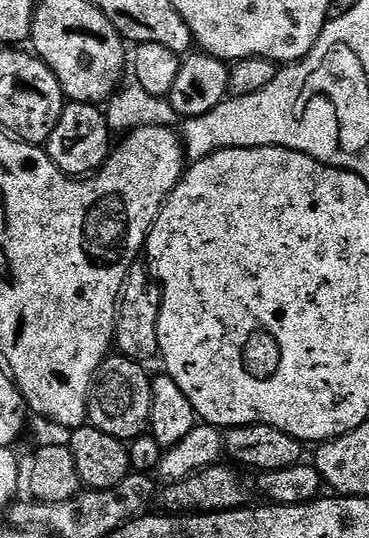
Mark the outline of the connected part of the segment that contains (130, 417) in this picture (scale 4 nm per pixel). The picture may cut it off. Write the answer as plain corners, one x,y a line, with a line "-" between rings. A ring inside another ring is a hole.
119,353
109,354
92,378
88,394
88,423
102,429
102,433
110,433
110,437
125,441
145,434
150,421
152,379
144,370
145,364
136,363

